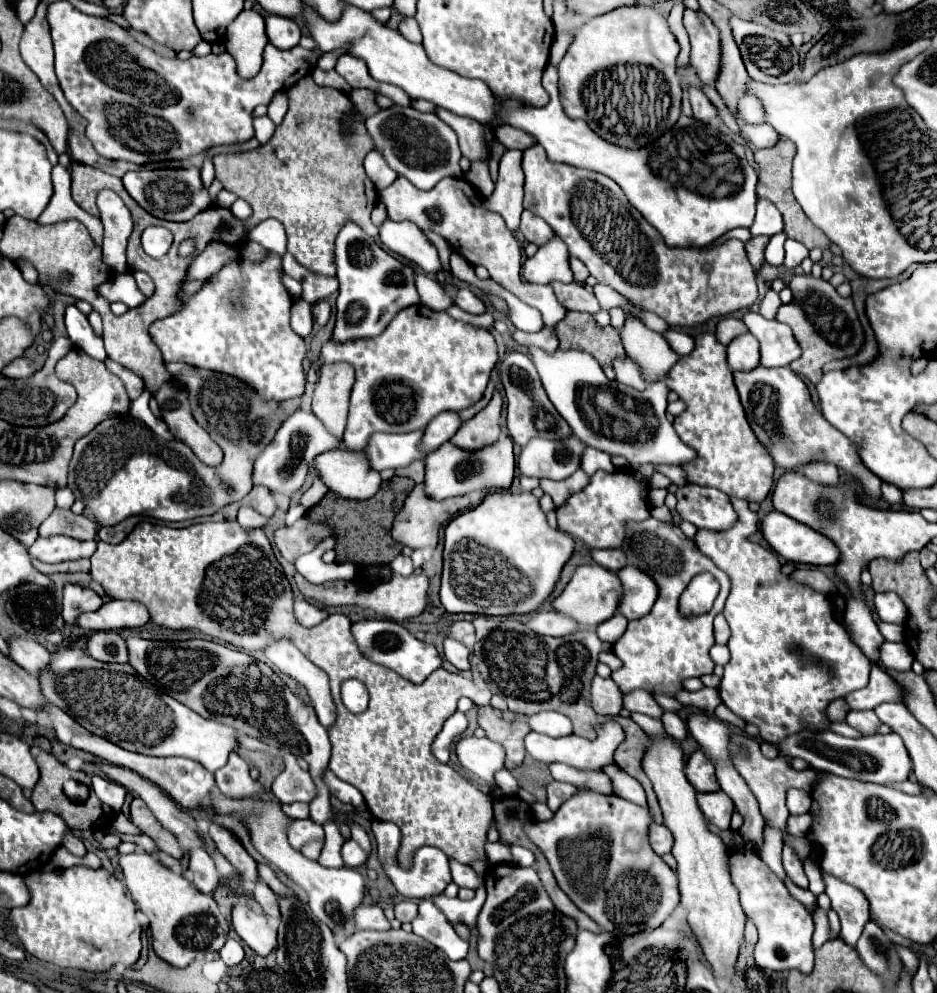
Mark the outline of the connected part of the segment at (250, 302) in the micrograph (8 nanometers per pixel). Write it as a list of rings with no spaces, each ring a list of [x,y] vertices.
[[[268,253],[264,263],[248,263],[246,259],[228,263],[218,275],[214,275],[192,299],[186,301],[184,309],[152,323],[150,335],[160,347],[164,361],[182,361],[200,369],[220,371],[246,381],[264,399],[284,401],[302,397],[306,389],[306,373],[302,359],[306,357],[306,343],[290,327],[292,295],[280,281],[282,259],[276,253]]]

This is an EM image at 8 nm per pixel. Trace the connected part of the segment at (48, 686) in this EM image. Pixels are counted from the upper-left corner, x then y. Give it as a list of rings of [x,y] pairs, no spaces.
[[[80,647],[54,649],[52,661],[40,671],[40,691],[48,703],[72,715],[84,729],[126,751],[154,757],[188,757],[214,773],[226,765],[230,751],[238,747],[238,733],[232,727],[204,719],[170,695],[156,691],[130,663],[102,663]]]

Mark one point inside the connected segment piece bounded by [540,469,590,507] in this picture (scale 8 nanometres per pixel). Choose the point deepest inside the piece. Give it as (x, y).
(559, 490)

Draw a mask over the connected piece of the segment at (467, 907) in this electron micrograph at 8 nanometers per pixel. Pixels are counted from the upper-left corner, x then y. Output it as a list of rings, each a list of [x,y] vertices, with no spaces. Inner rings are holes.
[[[480,887],[472,901],[462,901],[458,897],[450,899],[450,897],[444,897],[444,895],[436,895],[436,897],[430,897],[430,899],[436,901],[436,907],[440,907],[444,911],[444,915],[448,917],[450,923],[464,923],[468,927],[476,927],[478,913],[480,913],[480,909],[486,901],[486,889]]]

